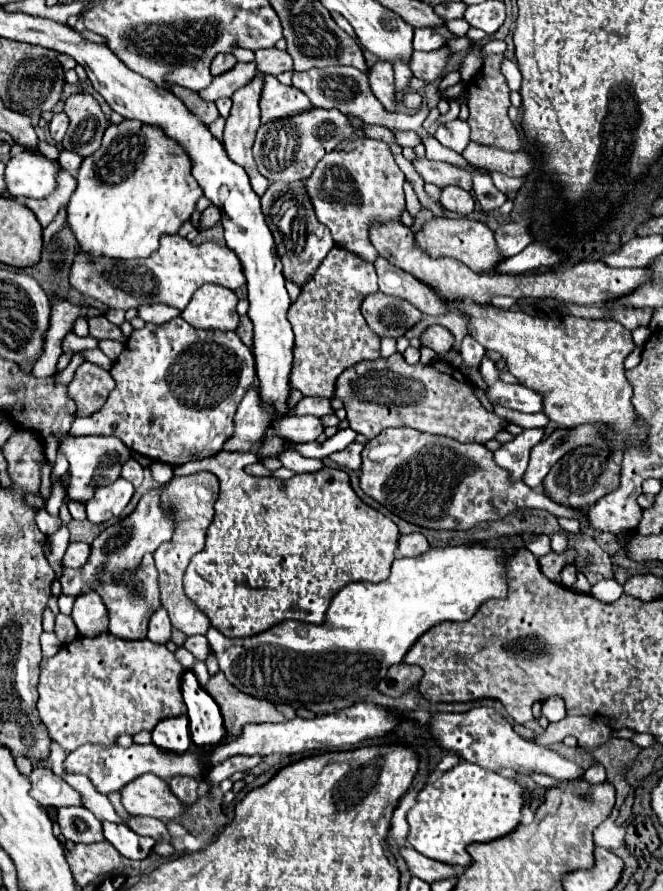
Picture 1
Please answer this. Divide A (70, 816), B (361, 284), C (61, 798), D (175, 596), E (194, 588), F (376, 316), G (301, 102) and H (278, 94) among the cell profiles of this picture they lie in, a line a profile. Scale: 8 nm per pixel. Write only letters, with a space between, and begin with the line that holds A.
A
B
C
D
E
F
G H

